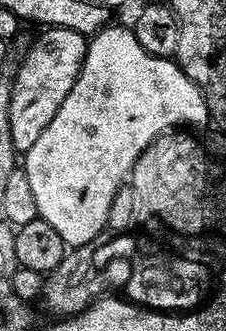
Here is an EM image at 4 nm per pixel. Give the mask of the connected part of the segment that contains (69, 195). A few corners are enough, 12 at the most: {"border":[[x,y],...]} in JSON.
{"border":[[129,25],[89,39],[25,151],[67,247],[107,229],[148,144],[210,121],[177,61]]}

